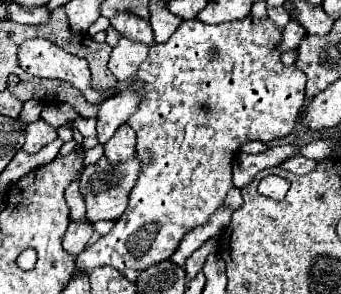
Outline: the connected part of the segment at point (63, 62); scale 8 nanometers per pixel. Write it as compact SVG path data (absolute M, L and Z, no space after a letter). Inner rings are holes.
M251 19L221 23L221 25L205 25L199 21L183 21L177 31L169 37L167 43L155 45L149 49L147 61L139 67L139 73L131 81L119 81L111 91L99 93L89 87L91 75L85 59L79 59L65 49L57 47L47 39L29 39L21 45L19 63L25 71L35 77L51 77L69 81L77 89L83 91L89 103L97 103L103 97L125 91L133 81L143 81L147 95L141 101L141 107L135 115L129 117L127 125L137 133L137 159L141 161L141 175L137 177L129 205L125 213L117 219L115 227L109 235L101 237L89 249L77 255L75 269L81 273L91 273L95 267L111 265L117 271L137 269L143 271L153 263L161 263L169 259L181 239L195 227L209 223L211 215L225 203L225 195L233 189L231 167L233 157L243 143L249 139L269 139L275 141L279 137L287 137L293 131L293 125L299 119L301 107L305 103L305 73L297 67L283 67L279 61L277 45L281 41L281 31L269 21ZM201 107L209 107L209 113L203 113Z

